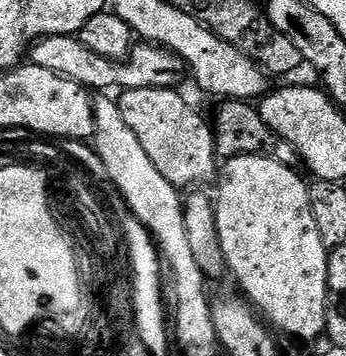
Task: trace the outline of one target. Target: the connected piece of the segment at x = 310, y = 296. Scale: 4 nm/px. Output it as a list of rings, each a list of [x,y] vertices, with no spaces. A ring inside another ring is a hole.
[[[237,155],[224,160],[215,183],[217,232],[225,266],[228,274],[237,278],[242,291],[240,294],[278,332],[281,330],[293,339],[320,340],[324,336],[327,321],[329,251],[323,245],[323,237],[319,237],[319,229],[315,229],[315,217],[311,217],[309,183],[301,180],[297,173],[294,168],[266,155]]]

